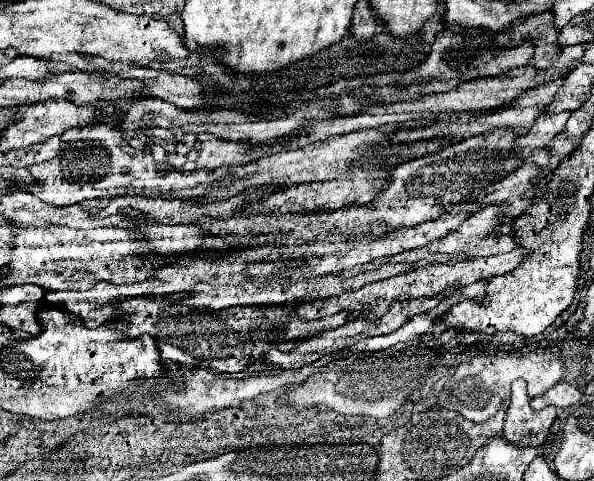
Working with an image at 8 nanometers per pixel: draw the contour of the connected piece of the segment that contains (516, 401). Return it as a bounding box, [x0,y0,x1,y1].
[503,379,557,447]

